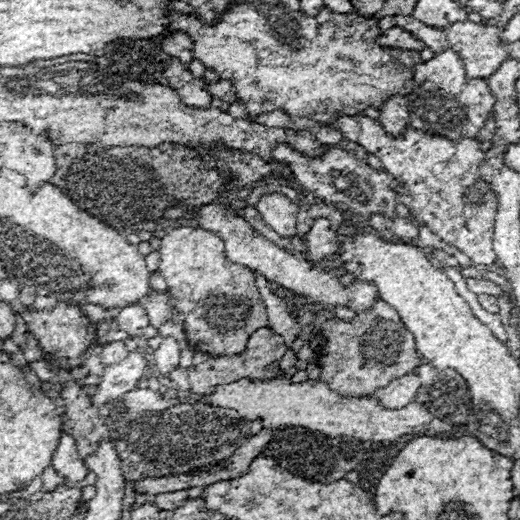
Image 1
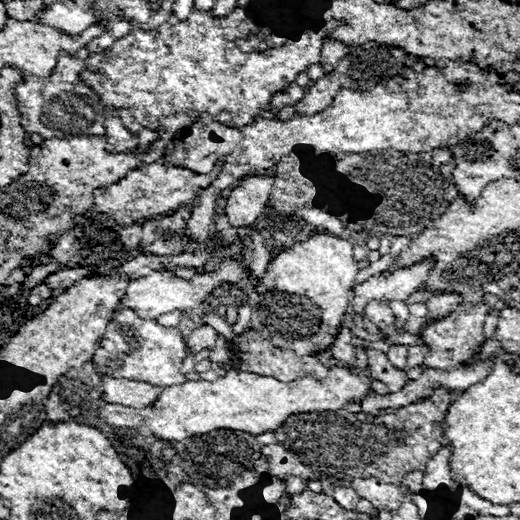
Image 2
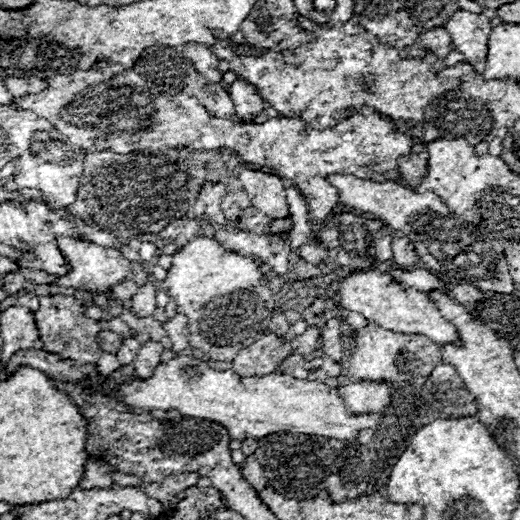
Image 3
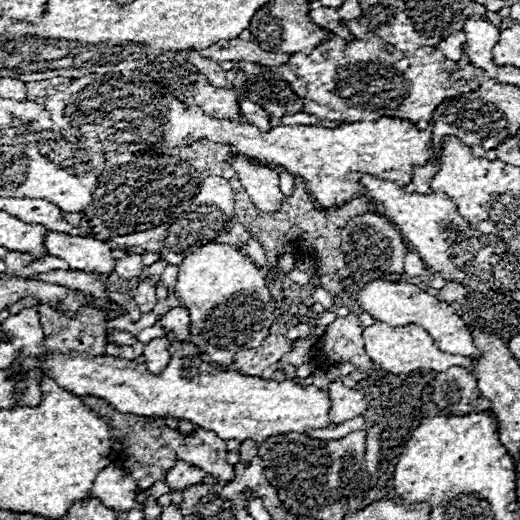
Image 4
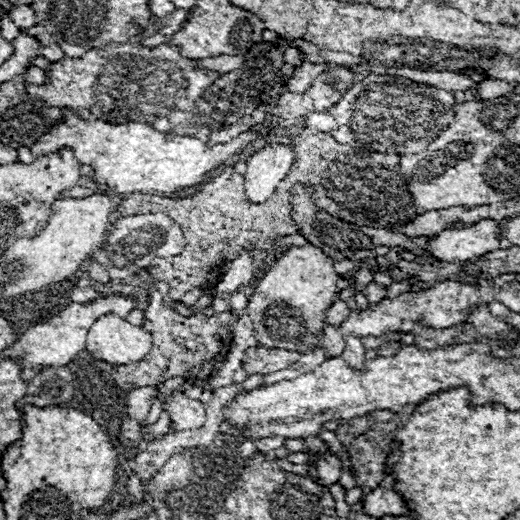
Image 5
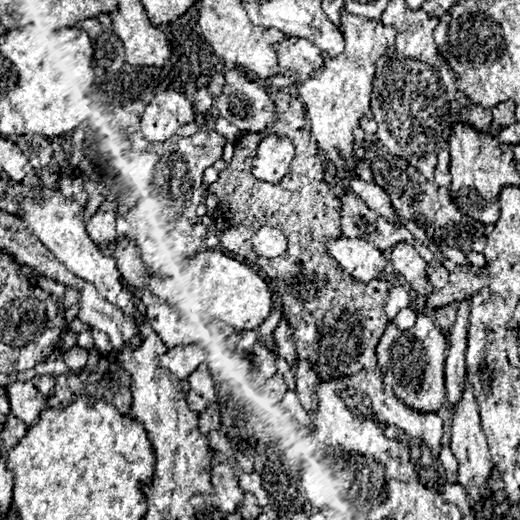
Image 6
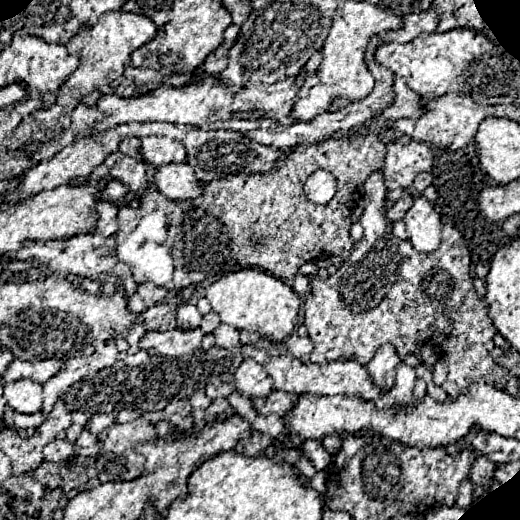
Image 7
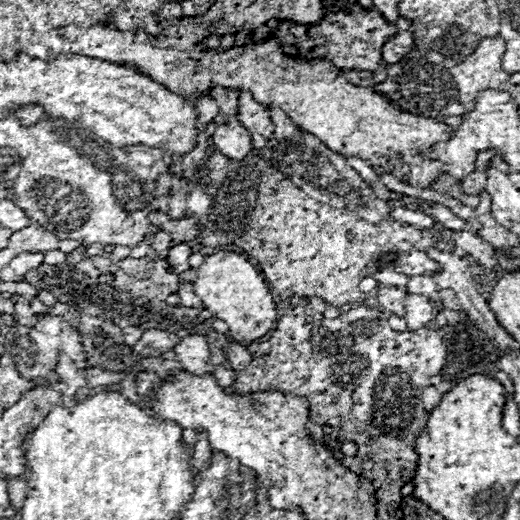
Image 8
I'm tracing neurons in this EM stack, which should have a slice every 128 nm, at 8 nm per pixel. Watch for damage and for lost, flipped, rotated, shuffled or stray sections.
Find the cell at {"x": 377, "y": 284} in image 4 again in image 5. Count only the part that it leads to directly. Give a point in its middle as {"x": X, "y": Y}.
{"x": 53, "y": 343}

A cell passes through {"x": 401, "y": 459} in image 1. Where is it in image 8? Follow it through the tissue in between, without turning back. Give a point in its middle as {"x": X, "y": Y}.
{"x": 467, "y": 465}

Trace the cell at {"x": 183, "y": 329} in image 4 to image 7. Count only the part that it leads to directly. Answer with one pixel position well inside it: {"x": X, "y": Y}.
{"x": 227, "y": 336}

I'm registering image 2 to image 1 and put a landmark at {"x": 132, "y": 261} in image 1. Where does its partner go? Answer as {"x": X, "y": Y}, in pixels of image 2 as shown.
{"x": 387, "y": 263}

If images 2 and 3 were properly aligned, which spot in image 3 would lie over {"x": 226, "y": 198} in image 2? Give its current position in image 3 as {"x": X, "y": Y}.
{"x": 294, "y": 198}

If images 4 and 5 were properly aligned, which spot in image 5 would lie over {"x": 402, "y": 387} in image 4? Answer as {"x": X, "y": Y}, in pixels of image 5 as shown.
{"x": 117, "y": 387}

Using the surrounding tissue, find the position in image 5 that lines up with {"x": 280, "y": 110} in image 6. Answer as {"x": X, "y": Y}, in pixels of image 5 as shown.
{"x": 119, "y": 220}

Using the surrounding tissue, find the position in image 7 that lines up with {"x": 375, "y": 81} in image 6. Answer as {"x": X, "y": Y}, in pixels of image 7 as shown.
{"x": 309, "y": 55}

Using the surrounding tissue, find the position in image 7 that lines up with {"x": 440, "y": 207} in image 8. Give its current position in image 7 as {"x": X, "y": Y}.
{"x": 376, "y": 112}

